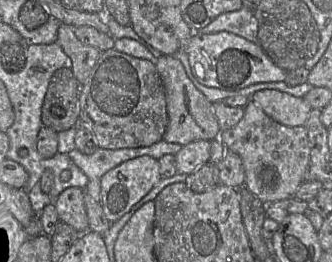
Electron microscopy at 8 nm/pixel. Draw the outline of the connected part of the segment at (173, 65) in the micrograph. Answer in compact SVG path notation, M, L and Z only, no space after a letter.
M161 54L155 66L165 90L168 112L168 125L162 140L182 146L198 140L219 140L221 130L213 103L195 87L181 61L173 54Z

